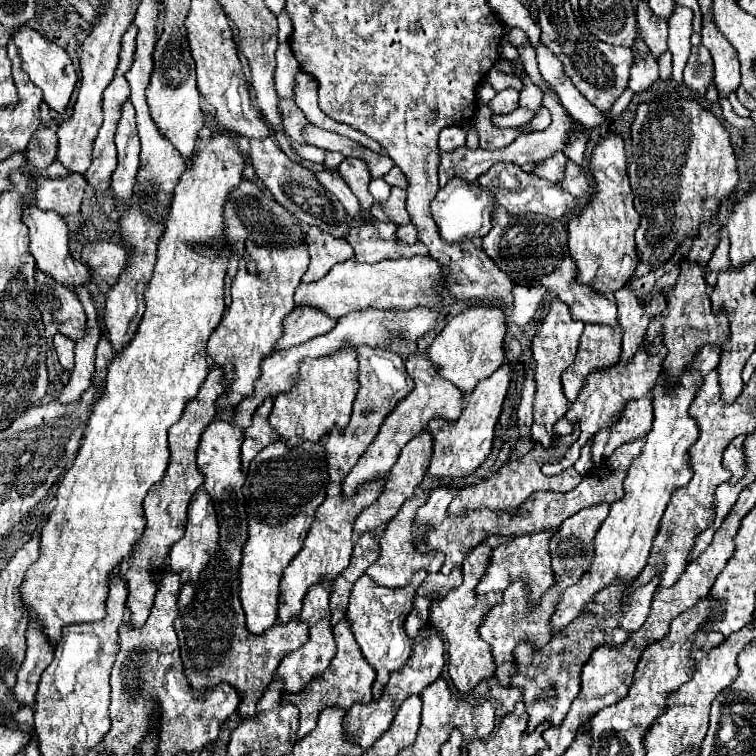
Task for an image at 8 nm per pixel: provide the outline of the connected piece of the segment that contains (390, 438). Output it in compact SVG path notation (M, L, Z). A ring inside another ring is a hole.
M419 353L411 355L405 361L405 369L407 369L409 377L413 377L415 389L403 401L397 403L397 407L395 407L395 411L391 411L391 415L387 415L387 419L383 421L375 441L367 447L367 451L361 455L357 465L347 473L345 481L343 481L343 499L345 501L351 499L361 485L385 477L387 471L395 465L395 459L399 457L401 447L405 443L409 443L413 437L417 437L427 427L427 423L431 419L443 419L447 423L453 423L461 413L461 403L463 403L461 391L455 385L441 379L439 375L435 375L437 371L431 365L431 361L427 359L427 355L419 355Z

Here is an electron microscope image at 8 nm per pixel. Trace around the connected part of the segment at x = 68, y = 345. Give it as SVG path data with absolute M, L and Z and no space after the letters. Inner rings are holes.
M57 333L53 337L53 343L55 343L55 351L57 351L57 357L59 357L61 367L63 369L73 369L73 349L75 349L75 341L63 337L61 333Z

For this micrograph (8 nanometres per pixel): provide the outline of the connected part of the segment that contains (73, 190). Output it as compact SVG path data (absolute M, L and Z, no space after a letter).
M73 173L65 179L39 179L35 189L35 205L39 209L53 209L61 215L77 213L85 187L87 183L79 173Z

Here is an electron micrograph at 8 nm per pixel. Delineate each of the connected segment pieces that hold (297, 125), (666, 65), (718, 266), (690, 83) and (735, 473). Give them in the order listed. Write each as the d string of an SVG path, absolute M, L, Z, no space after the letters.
M279 99L279 107L281 107L283 127L285 127L287 135L297 143L305 143L303 127L307 125L307 119L305 119L303 111L299 111L299 107L295 107L295 103L291 99Z
M669 51L663 57L659 57L659 77L661 81L667 81L671 77L671 53Z
M723 237L717 245L717 249L713 251L707 267L705 267L705 281L713 287L715 281L717 281L717 273L719 271L727 271L731 267L729 263L729 257L727 257L727 251L729 251L729 239Z
M705 45L693 47L685 65L683 83L699 97L705 97L709 85L713 83L713 57Z
M745 435L733 439L729 443L729 447L725 449L725 455L723 455L723 467L731 471L731 483L735 483L741 475L743 475L743 469L745 469L745 457L743 457L743 441L745 441Z

